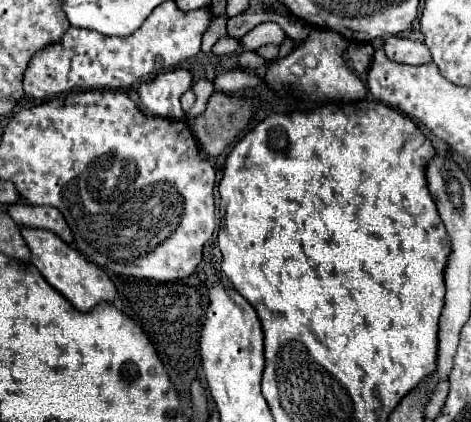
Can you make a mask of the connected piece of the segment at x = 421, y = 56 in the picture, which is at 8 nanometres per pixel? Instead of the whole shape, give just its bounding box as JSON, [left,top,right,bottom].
[383,36,431,64]

